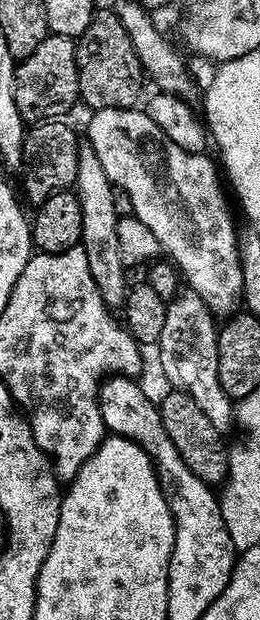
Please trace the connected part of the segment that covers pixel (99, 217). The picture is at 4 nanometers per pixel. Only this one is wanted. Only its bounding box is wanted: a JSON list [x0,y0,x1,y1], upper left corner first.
[74,144,128,308]

